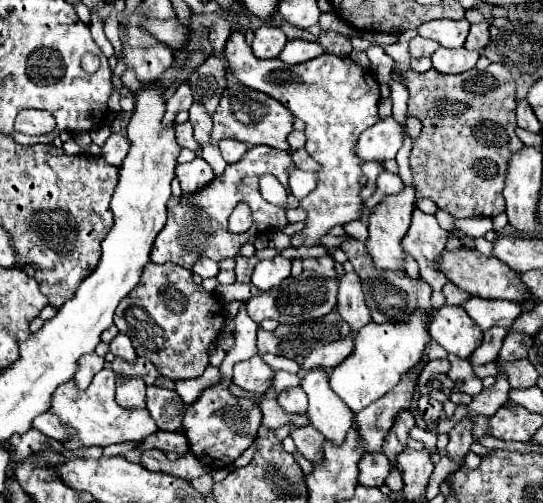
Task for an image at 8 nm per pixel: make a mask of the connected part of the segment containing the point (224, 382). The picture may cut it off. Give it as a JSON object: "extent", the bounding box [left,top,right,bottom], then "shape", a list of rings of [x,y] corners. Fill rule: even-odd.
{"extent":[183,304,261,470],"shape":[[[244,304],[239,308],[239,314],[235,316],[235,326],[237,326],[235,328],[235,346],[227,352],[223,364],[219,366],[219,372],[221,372],[219,384],[207,386],[201,392],[201,396],[193,404],[187,406],[187,412],[183,418],[183,430],[187,436],[190,451],[207,468],[213,468],[213,470],[231,466],[233,460],[239,458],[255,442],[255,434],[261,424],[261,408],[255,402],[251,402],[247,398],[237,398],[229,392],[231,368],[239,360],[247,360],[257,354],[255,332],[259,326],[247,316]]]}

